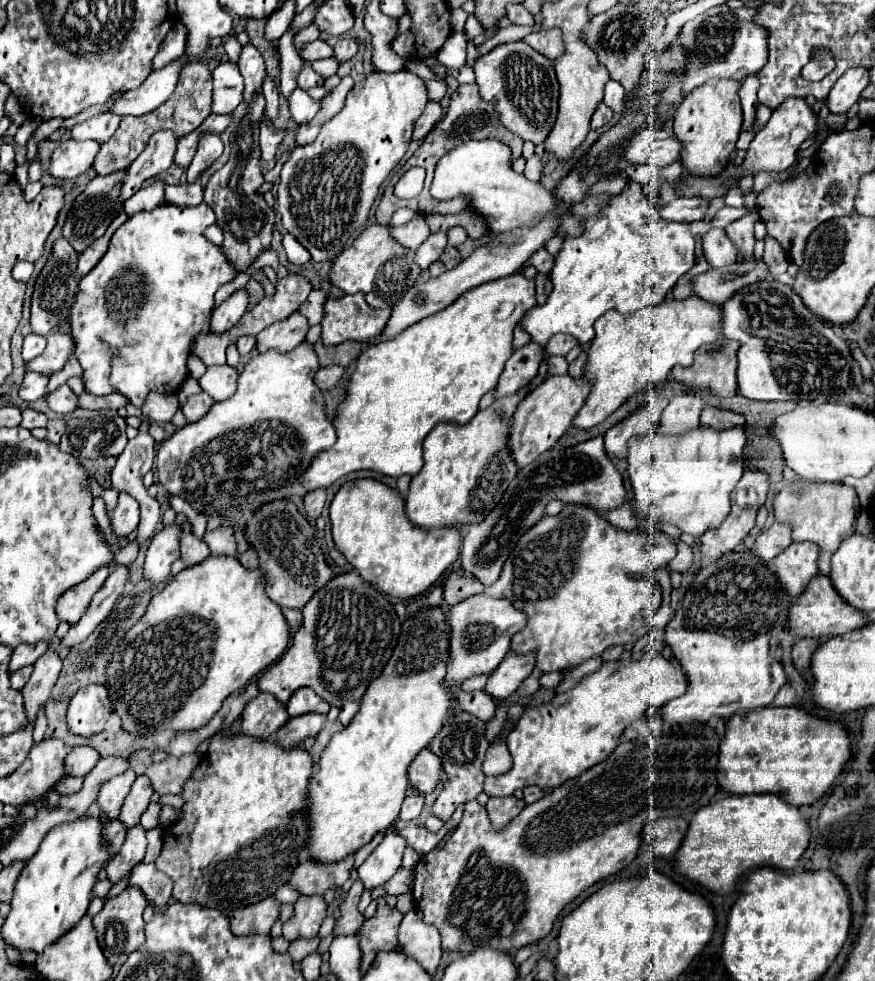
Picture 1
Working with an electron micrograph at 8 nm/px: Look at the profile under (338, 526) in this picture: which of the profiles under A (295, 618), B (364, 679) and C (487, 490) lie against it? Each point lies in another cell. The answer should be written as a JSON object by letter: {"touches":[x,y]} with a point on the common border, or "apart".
{"A":"apart","B":{"touches":[370,584]},"C":{"touches":[424,528]}}

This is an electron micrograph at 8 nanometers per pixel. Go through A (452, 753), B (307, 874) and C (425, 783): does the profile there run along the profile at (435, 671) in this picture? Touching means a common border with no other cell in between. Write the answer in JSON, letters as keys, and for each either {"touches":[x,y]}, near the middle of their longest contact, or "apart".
{"A":{"touches":[438,732]},"B":{"touches":[329,863]},"C":{"touches":[410,764]}}

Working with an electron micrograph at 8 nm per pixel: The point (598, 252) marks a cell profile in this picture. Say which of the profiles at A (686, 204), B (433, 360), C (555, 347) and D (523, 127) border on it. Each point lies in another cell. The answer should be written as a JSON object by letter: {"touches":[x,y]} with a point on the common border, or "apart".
{"A":{"touches":[668,219]},"B":{"touches":[525,313]},"C":{"touches":[559,333]},"D":"apart"}

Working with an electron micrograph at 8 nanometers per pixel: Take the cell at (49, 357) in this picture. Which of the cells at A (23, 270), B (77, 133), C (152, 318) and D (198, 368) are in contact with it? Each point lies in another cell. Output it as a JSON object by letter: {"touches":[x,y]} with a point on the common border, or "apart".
{"A":"apart","B":"apart","C":{"touches":[73,342]},"D":"apart"}

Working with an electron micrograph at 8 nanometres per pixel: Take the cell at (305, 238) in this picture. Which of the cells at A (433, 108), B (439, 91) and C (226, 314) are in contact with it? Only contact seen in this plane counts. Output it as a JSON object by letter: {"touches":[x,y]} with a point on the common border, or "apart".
{"A":{"touches":[416,119]},"B":{"touches":[426,90]},"C":"apart"}

